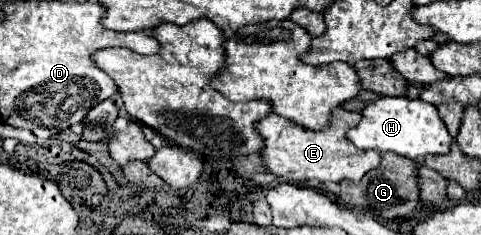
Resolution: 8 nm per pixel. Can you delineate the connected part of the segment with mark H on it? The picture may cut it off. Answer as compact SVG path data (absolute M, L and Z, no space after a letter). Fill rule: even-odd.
M379 98L375 102L365 104L361 110L361 120L347 132L347 138L361 150L375 152L395 152L411 160L421 160L427 154L447 154L451 146L451 136L437 114L437 108L423 102L421 98Z

